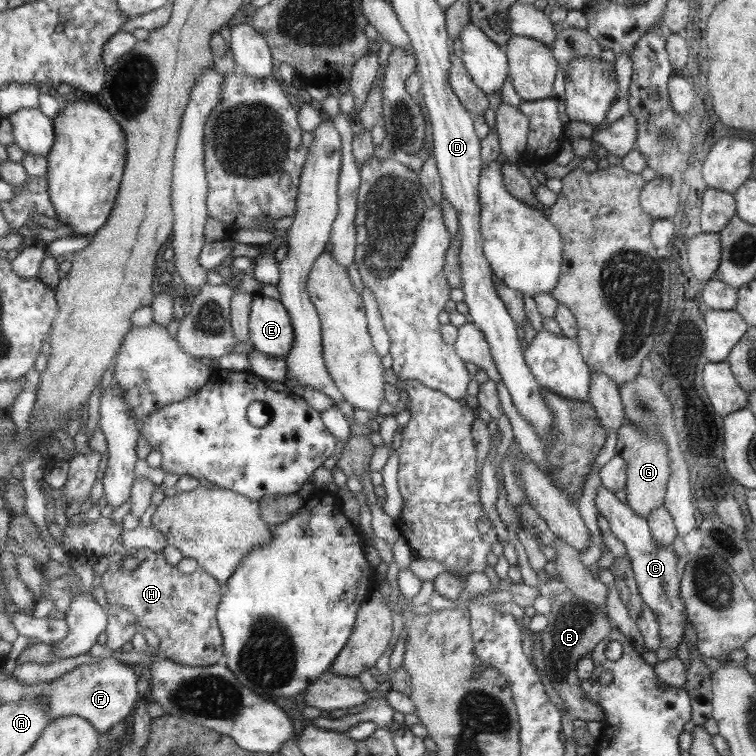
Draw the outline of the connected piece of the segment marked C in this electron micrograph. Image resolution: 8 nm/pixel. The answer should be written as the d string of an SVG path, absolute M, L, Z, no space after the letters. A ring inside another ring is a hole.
M603 485L598 486L595 501L599 514L608 520L610 530L627 548L640 596L644 604L647 604L654 611L660 625L661 645L656 650L657 658L660 661L668 660L672 654L676 654L679 642L684 640L683 636L688 622L687 610L681 599L681 579L678 578L678 570L676 569L679 558L672 548L659 548L652 538L647 519L634 514L628 504L621 502L613 492L607 490Z

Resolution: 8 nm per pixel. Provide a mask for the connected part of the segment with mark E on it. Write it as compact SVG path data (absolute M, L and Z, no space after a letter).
M262 294L253 297L249 314L249 339L256 351L286 360L295 338L292 319L279 300Z

